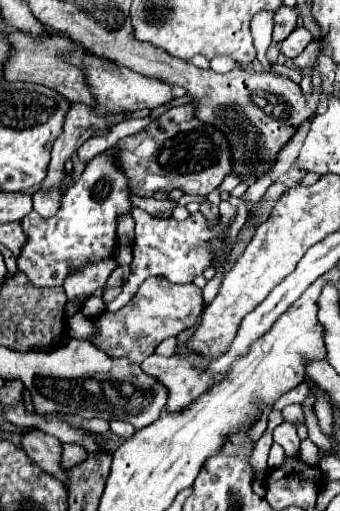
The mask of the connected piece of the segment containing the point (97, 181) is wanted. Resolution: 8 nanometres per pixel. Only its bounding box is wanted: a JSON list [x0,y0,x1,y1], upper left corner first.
[16,152,130,286]

